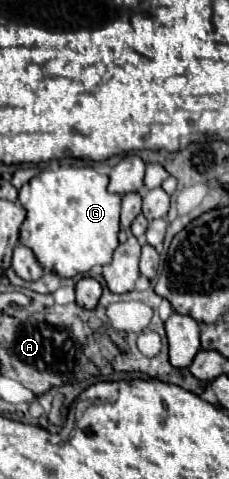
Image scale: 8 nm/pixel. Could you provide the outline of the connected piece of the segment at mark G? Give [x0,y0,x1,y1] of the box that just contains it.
[19,160,121,278]

